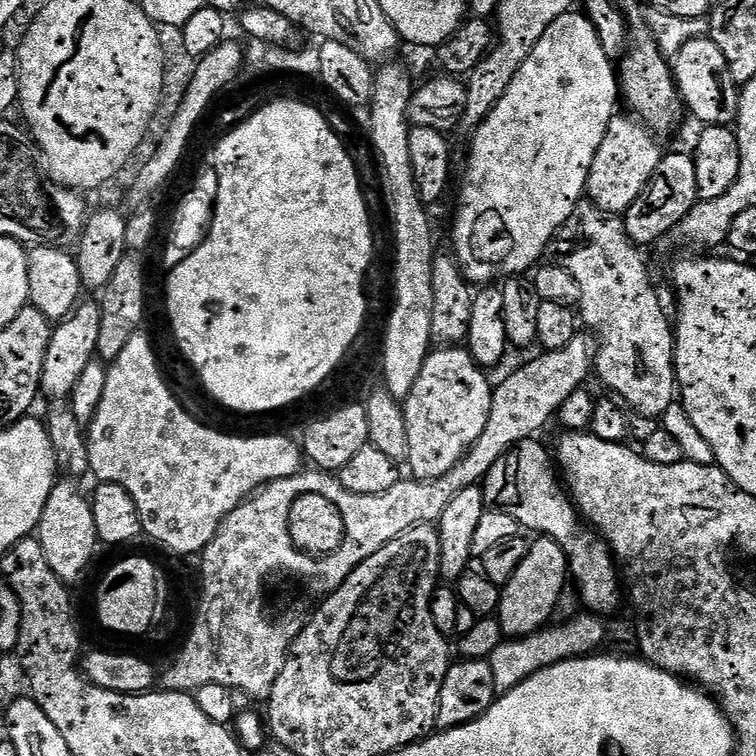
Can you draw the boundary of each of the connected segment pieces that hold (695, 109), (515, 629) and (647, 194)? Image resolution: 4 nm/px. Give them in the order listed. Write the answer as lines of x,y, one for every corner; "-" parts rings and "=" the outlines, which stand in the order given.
711,35
686,42
682,50
674,54
673,75
687,111
694,119
701,120
701,125
732,126
737,123
741,89
734,82
734,74
730,74
730,62
726,62
726,54
718,50
=
547,538
533,539
528,545
522,566
514,570
514,578
510,578
506,590
500,593
498,619
505,637
528,636
545,627
552,620
558,594
569,580
568,559
564,557
558,542
=
684,152
661,155
658,170
654,170
646,190
634,198
634,206
622,213
626,234
638,245
656,244
667,232
675,233
679,229
682,218
690,214
697,202
698,174
695,159

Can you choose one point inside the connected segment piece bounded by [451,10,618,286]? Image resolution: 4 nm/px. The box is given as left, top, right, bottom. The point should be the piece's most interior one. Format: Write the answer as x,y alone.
528,165

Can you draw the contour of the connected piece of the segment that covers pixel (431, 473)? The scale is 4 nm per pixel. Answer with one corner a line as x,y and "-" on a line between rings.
440,346
429,351
422,372
414,382
407,400
403,401
406,418
406,442
408,443
407,467
412,467
411,475
418,480
437,480
446,470
450,470
478,442
486,422
490,418
493,385
488,385
485,369
481,368
464,346

